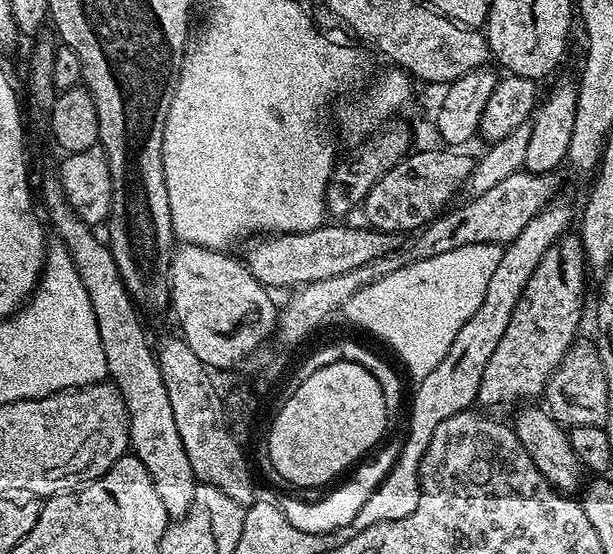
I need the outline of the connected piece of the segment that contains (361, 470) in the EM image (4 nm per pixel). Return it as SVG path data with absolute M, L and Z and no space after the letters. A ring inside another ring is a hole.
M398 442L387 445L385 443L369 458L366 458L354 468L354 471L356 471L353 477L349 478L343 486L325 496L319 503L285 497L283 499L280 498L277 504L282 513L289 519L289 523L300 531L305 531L305 533L321 534L323 532L331 532L338 527L344 527L347 523L353 521L358 510L368 500L369 494L373 493L373 489L388 475L389 469L396 463L396 459L399 456L399 448L400 444Z

